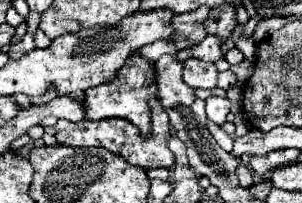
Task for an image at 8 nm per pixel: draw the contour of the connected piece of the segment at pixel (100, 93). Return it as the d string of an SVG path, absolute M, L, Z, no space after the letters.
M135 58L133 62L127 62L109 84L101 84L95 88L89 88L85 92L85 108L87 108L87 120L103 120L103 118L123 118L131 120L139 130L143 138L151 136L151 106L149 98L157 94L155 88L141 88L155 82L155 72L151 72L149 62Z

